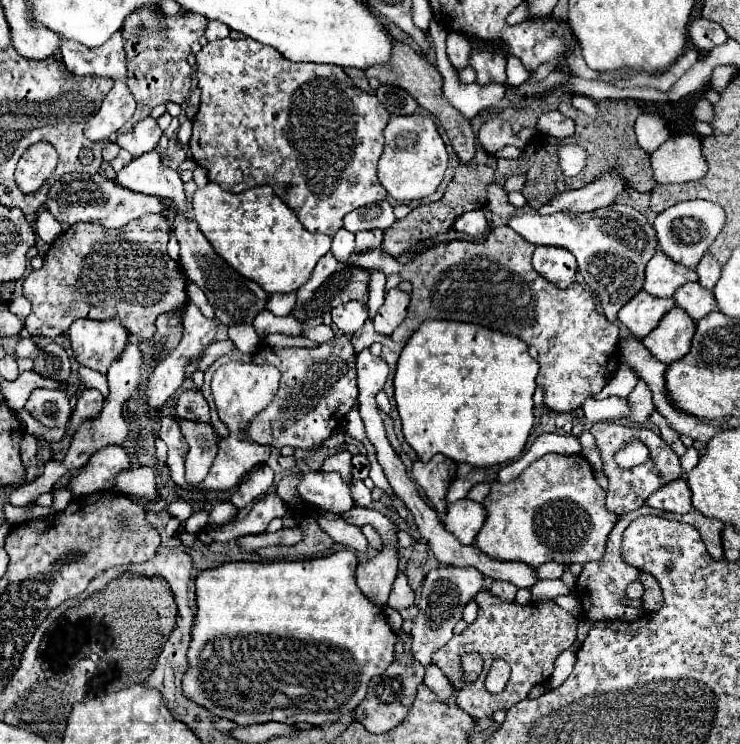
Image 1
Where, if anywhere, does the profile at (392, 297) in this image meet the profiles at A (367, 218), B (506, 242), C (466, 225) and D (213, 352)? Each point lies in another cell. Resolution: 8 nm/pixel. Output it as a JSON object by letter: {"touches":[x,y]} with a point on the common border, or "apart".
{"A":"apart","B":{"touches":[406,314]},"C":"apart","D":"apart"}

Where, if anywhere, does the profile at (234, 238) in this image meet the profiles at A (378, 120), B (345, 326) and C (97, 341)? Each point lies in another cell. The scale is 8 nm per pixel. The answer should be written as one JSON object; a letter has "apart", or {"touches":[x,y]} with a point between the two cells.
{"A":{"touches":[279,198]},"B":"apart","C":"apart"}

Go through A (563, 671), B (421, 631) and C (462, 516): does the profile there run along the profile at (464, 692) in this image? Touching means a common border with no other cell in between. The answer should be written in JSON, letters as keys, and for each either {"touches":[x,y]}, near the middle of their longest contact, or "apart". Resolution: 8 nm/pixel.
{"A":{"touches":[555,661]},"B":{"touches":[441,648]},"C":"apart"}

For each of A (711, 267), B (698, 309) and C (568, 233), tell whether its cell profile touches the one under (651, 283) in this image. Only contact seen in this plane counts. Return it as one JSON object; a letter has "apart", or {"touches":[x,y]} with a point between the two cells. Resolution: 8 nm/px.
{"A":{"touches":[696,274]},"B":{"touches":[683,284]},"C":{"touches":[645,267]}}

